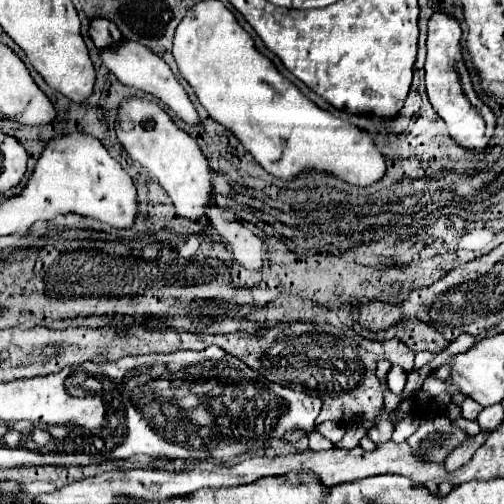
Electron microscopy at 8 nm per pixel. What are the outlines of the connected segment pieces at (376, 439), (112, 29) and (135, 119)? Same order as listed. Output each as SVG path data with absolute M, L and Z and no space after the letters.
M385 419L380 421L376 426L372 427L367 435L376 444L386 443L391 439L394 426L392 425L392 419Z
M96 17L96 19L90 21L88 35L90 35L90 39L94 41L94 45L96 45L98 49L110 47L112 43L116 45L116 43L122 39L122 33L118 31L118 27L116 27L112 21L102 19L102 17Z
M128 97L118 107L118 123L116 123L116 137L126 153L138 161L154 181L158 181L166 193L170 195L178 215L188 219L204 217L204 209L212 203L212 183L210 183L210 167L206 157L202 155L196 141L176 127L176 123L162 111L156 103Z

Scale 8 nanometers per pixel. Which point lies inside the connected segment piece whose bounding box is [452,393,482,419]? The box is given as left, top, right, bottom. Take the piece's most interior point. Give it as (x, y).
(470, 408)

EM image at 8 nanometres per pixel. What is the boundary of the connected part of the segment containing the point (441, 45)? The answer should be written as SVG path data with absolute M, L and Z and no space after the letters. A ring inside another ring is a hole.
M436 9L428 21L428 55L424 65L426 91L434 111L446 121L450 137L468 149L484 149L488 147L488 141L494 135L496 117L472 87L472 75L464 63L460 39L462 39L460 21L448 15L446 11Z

